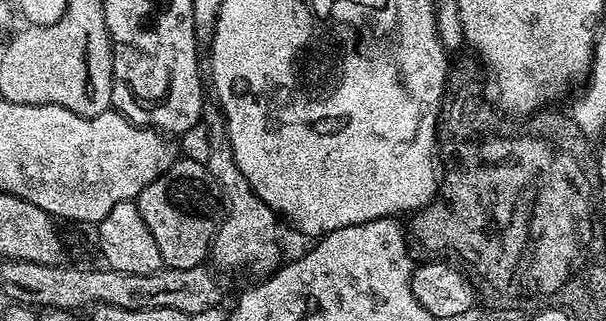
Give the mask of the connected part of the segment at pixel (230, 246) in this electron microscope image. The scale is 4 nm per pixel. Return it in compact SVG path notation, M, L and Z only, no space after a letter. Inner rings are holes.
M211 104L203 111L202 125L207 125L207 134L212 138L211 151L205 157L205 165L215 180L218 193L231 207L226 207L219 228L215 231L215 240L211 243L210 261L219 266L251 266L255 276L266 276L275 273L281 265L279 259L279 230L275 227L277 215L270 210L253 192L249 180L237 168L233 148L227 139L227 126L223 122L223 112L218 105Z

